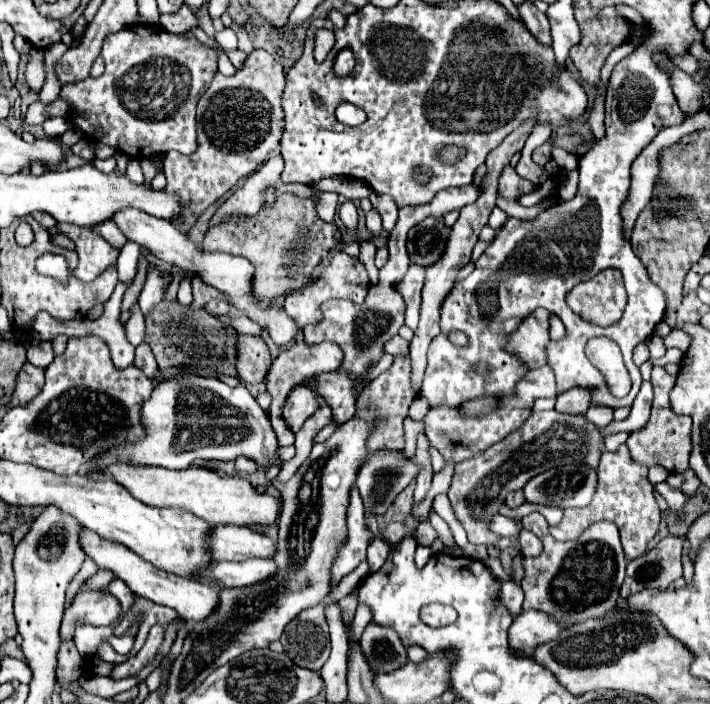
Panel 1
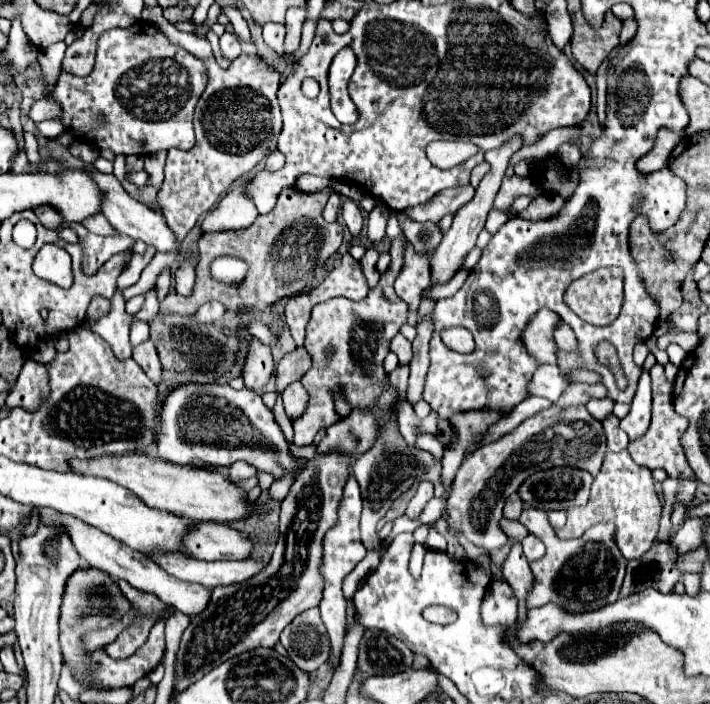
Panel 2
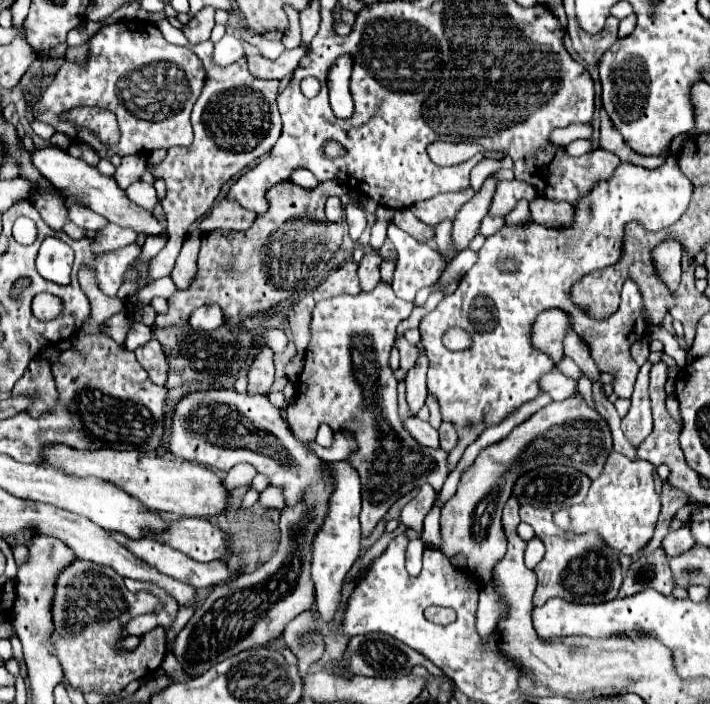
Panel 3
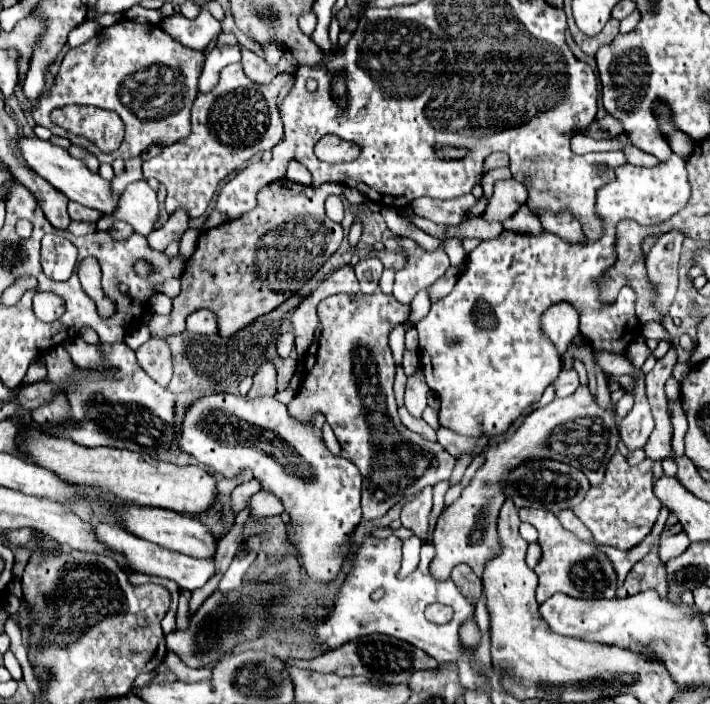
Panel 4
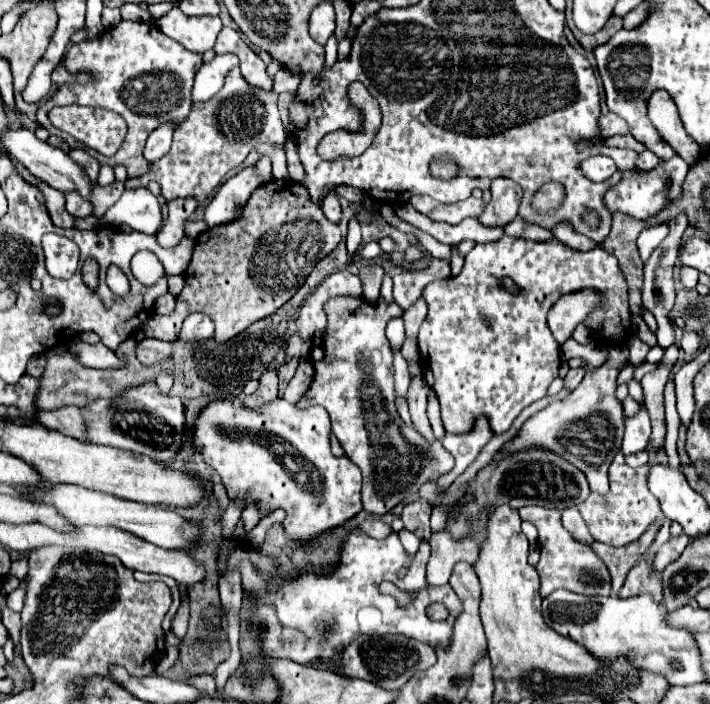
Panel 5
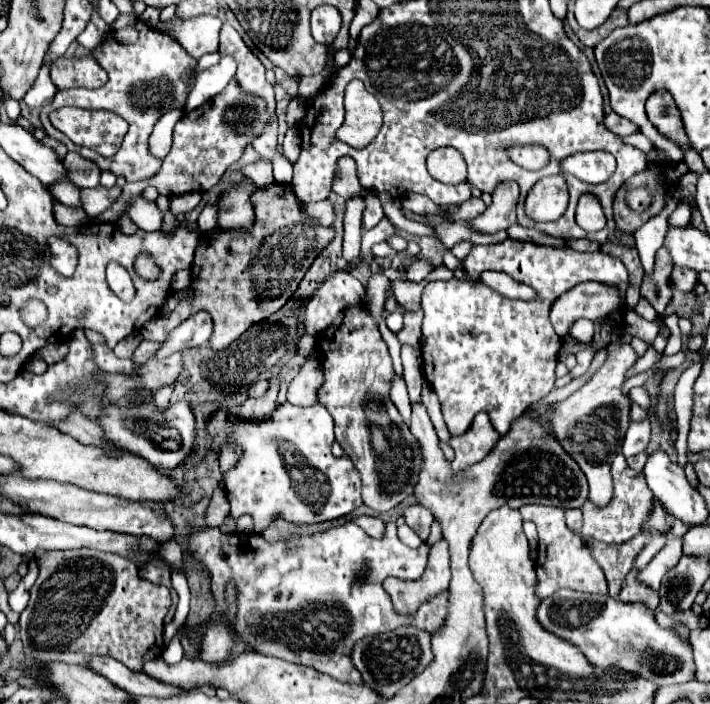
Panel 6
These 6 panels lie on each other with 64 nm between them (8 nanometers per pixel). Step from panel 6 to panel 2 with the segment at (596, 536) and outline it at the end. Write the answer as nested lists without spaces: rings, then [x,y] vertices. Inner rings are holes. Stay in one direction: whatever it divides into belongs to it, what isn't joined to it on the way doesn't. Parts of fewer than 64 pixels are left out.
[[[622,450],[618,454],[606,452],[602,468],[600,468],[598,476],[594,478],[588,504],[578,506],[578,508],[568,508],[566,512],[568,512],[566,524],[560,530],[556,530],[556,534],[560,538],[566,538],[566,540],[578,538],[596,522],[612,520],[618,526],[616,528],[616,544],[618,544],[622,556],[626,560],[634,560],[634,558],[640,558],[646,550],[650,550],[650,546],[654,544],[656,534],[658,534],[662,504],[654,490],[654,480],[652,480],[650,470],[644,466],[638,466],[628,456],[628,452]]]

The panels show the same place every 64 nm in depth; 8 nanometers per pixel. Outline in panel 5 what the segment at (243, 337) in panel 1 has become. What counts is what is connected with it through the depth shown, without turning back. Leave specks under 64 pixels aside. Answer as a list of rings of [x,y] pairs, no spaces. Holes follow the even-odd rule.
[[[264,370],[260,376],[258,390],[250,396],[244,396],[244,404],[258,406],[258,404],[274,400],[276,396],[278,396],[278,374],[276,374],[276,370]]]

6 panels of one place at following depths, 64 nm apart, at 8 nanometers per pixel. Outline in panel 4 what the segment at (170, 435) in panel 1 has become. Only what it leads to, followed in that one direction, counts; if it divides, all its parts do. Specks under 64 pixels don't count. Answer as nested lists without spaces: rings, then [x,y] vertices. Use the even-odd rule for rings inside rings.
[[[212,394],[188,406],[186,416],[182,420],[182,428],[180,428],[178,448],[190,454],[192,458],[196,458],[202,466],[208,466],[222,476],[236,478],[240,470],[250,468],[254,472],[254,478],[260,480],[262,490],[276,494],[278,500],[284,504],[286,512],[292,516],[292,524],[288,526],[292,528],[290,538],[300,550],[308,576],[314,582],[328,586],[330,582],[336,580],[344,562],[352,554],[350,550],[352,534],[356,526],[360,524],[360,516],[362,516],[362,510],[360,510],[362,478],[360,478],[360,470],[350,460],[336,458],[324,446],[324,442],[320,440],[322,424],[324,424],[324,416],[320,414],[314,416],[312,424],[296,422],[294,418],[288,416],[286,406],[274,400],[272,396],[250,400],[250,398],[234,396],[234,394]]]

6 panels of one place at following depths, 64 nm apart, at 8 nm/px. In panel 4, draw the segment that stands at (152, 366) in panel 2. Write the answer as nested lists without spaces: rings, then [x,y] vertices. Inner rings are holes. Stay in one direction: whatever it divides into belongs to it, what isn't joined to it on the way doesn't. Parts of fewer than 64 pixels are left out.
[[[150,338],[146,344],[142,344],[136,350],[138,364],[144,368],[144,372],[158,382],[160,386],[168,386],[173,376],[173,363],[170,358],[170,348],[160,338]]]

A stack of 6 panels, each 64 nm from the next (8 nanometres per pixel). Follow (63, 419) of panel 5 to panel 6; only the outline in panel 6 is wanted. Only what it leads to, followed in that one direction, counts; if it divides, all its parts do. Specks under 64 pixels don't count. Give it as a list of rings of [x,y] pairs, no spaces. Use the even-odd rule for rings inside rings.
[[[72,412],[72,416],[68,416],[68,420],[64,420],[64,424],[56,424],[56,428],[64,434],[70,434],[72,438],[76,438],[80,444],[94,444],[94,446],[108,446],[102,440],[102,430],[96,422],[92,420],[84,420],[84,416],[80,416],[80,412]]]

